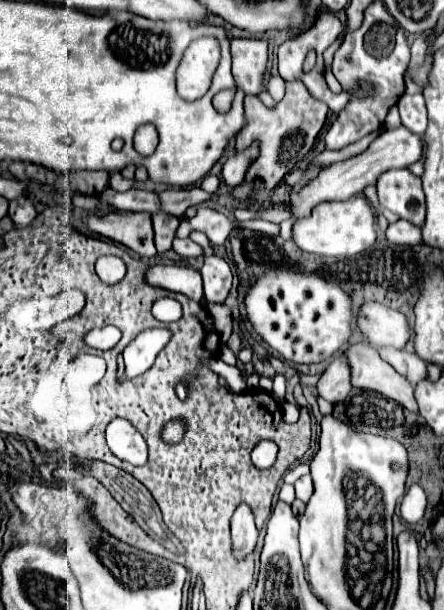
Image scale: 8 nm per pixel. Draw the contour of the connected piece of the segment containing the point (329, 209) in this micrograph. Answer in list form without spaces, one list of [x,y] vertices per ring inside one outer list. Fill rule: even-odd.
[[[355,195],[347,201],[319,203],[317,207],[313,207],[311,217],[295,221],[293,241],[301,251],[307,251],[307,253],[325,255],[325,257],[349,257],[365,249],[371,249],[371,245],[377,239],[375,221],[377,221],[375,213],[363,195]]]

